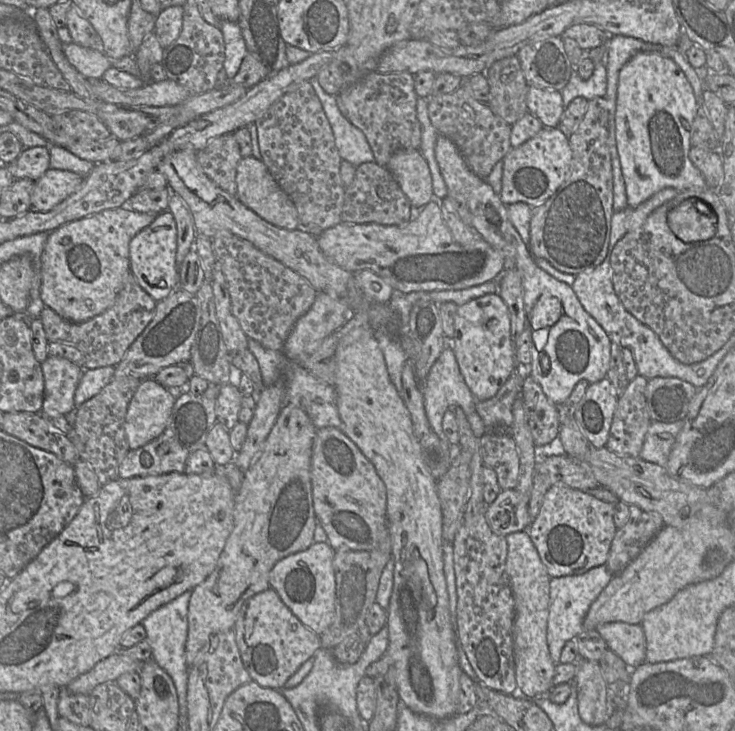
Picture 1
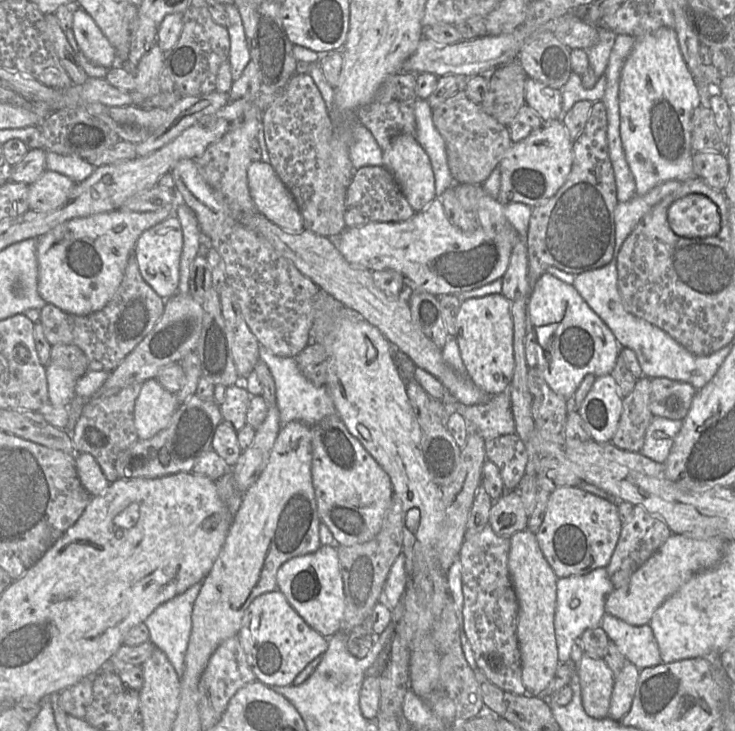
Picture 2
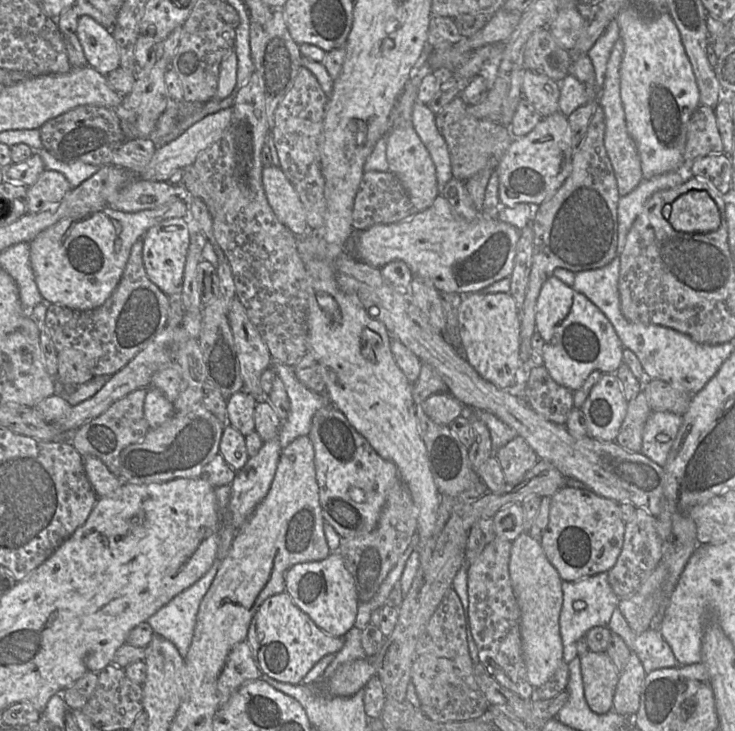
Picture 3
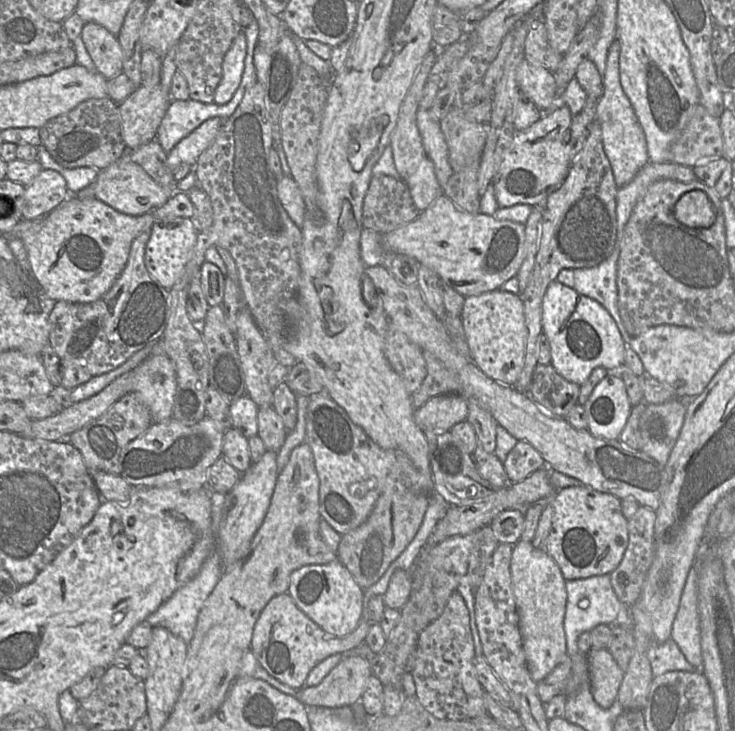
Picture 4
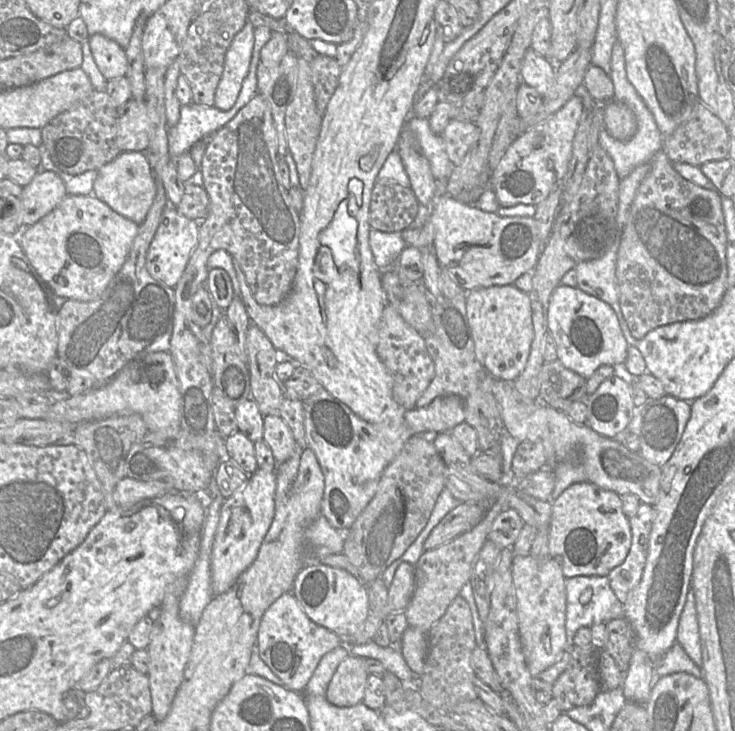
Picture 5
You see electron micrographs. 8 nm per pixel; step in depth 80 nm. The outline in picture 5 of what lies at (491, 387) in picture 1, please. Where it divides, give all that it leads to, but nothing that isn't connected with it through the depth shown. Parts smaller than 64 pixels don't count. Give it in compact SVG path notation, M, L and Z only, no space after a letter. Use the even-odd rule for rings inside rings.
M513 284L474 289L466 294L466 312L479 362L494 378L513 382L526 366L534 334L528 293Z

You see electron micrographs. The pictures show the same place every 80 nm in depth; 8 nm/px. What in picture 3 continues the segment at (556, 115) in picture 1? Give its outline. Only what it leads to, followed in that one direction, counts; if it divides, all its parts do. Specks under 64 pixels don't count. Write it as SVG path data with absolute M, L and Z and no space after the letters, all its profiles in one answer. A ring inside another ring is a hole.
M525 69L522 77L522 97L526 98L542 117L559 111L560 82Z

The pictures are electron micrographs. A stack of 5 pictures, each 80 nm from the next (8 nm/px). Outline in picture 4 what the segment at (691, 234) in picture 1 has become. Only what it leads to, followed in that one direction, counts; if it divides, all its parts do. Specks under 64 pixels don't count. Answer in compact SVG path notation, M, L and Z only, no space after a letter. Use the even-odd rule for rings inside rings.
M693 190L685 193L677 201L674 217L689 228L708 228L716 220L715 207L704 192Z

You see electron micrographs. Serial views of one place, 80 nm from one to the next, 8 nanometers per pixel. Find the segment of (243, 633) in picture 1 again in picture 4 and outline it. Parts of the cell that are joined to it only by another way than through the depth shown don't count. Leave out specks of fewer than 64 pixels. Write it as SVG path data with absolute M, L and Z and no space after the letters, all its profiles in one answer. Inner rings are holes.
M288 593L274 596L261 611L253 629L250 649L252 650L258 665L260 665L269 675L279 682L300 690L305 686L310 671L322 660L334 654L342 654L360 646L364 643L370 625L367 620L362 620L357 628L348 636L336 637L325 632L320 626L306 616L294 603Z

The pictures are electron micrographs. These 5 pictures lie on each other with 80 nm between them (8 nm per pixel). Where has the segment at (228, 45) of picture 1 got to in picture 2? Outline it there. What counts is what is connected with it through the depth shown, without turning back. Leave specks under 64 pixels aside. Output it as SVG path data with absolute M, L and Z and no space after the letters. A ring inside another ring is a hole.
M235 4L225 5L229 24L227 31L230 39L228 61L231 66L232 80L237 80L251 60L241 16Z

